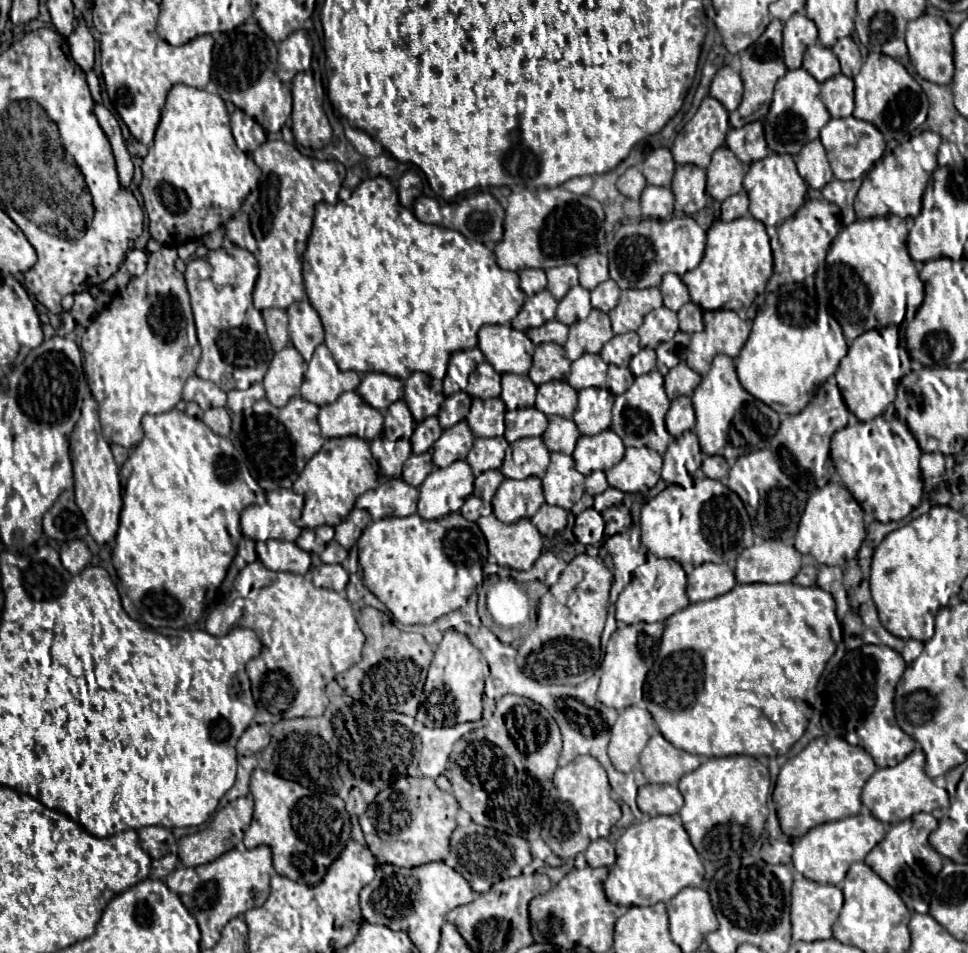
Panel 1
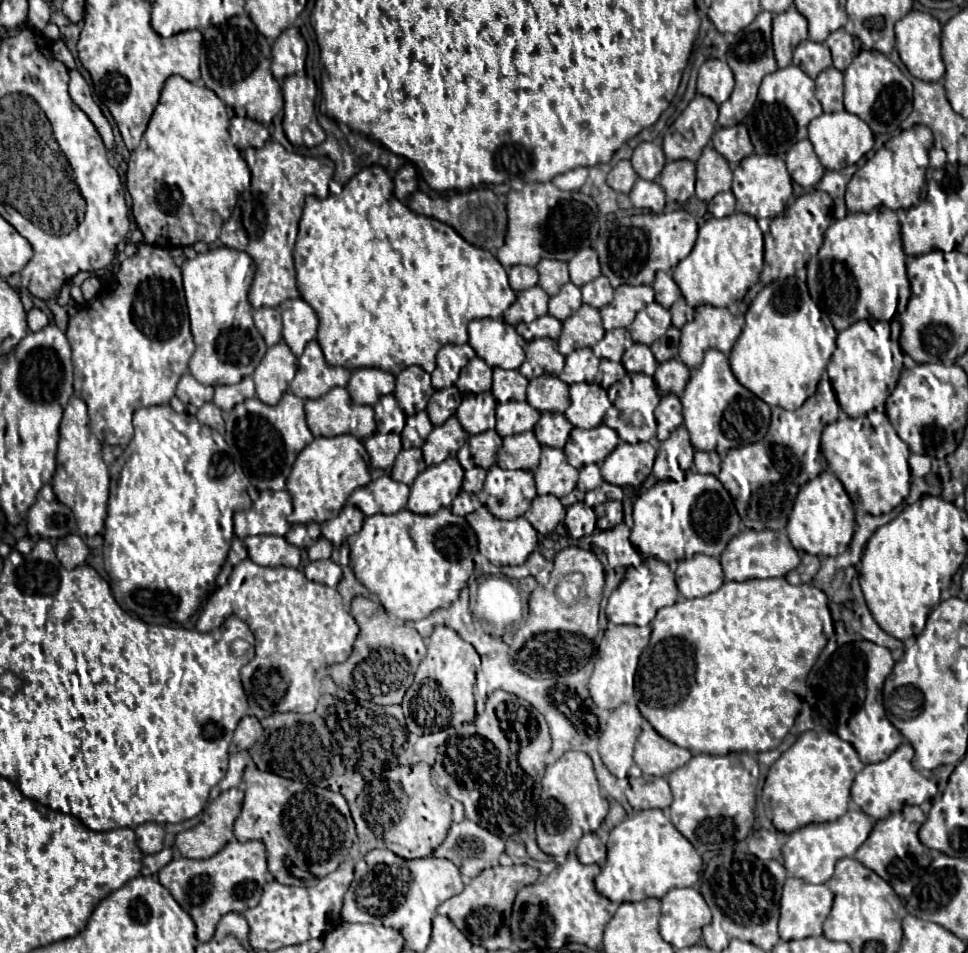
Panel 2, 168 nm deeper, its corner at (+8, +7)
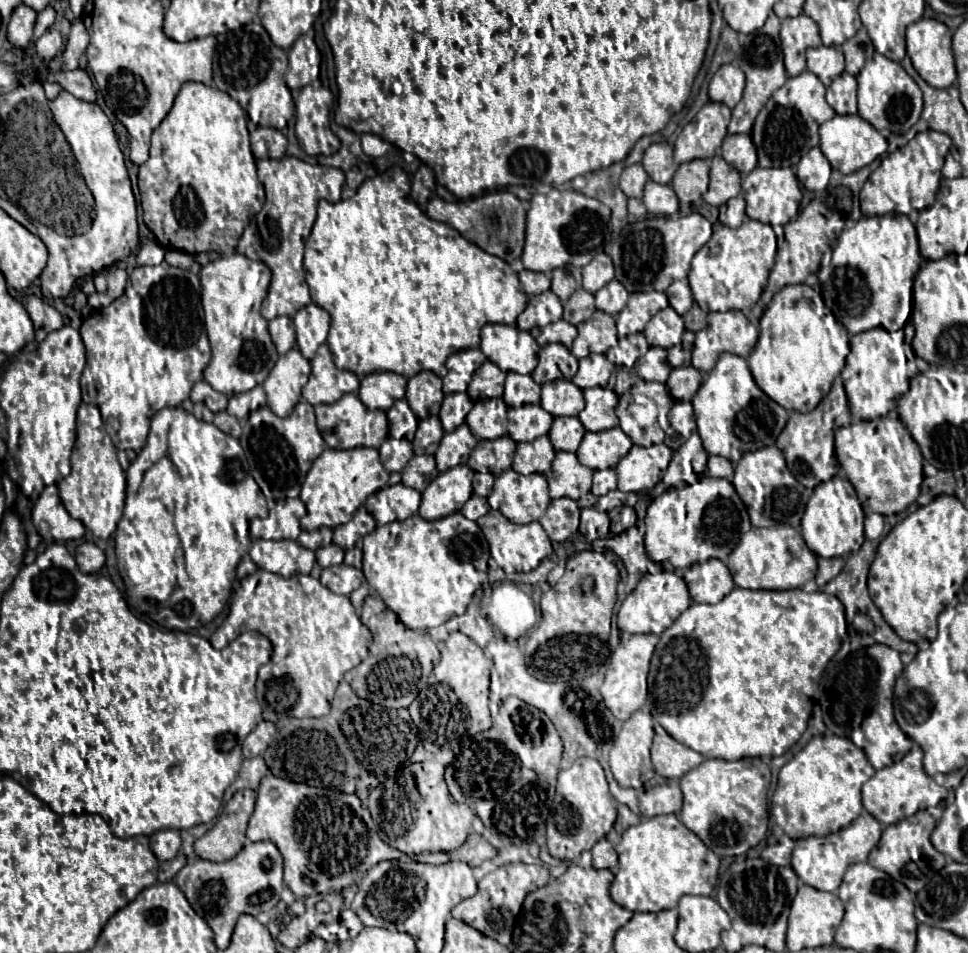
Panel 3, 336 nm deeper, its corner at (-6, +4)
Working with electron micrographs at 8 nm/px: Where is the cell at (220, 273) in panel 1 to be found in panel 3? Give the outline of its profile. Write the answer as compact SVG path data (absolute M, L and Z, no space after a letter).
M230 255L230 257L218 257L204 265L200 269L200 281L202 281L202 307L206 317L206 333L210 337L212 347L212 361L204 369L204 379L220 393L226 393L228 397L250 391L254 385L262 383L270 369L274 367L274 361L278 359L276 347L268 333L268 321L260 315L260 305L266 297L268 285L270 285L270 269L262 261L252 261L244 255Z

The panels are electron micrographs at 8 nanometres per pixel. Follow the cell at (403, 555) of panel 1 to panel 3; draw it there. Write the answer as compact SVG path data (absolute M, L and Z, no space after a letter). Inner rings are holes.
M462 513L436 521L412 515L404 521L380 525L363 538L362 550L362 571L368 585L378 591L384 603L410 629L438 627L450 617L462 615L480 587L480 573L476 569L484 571L484 563L490 557L482 529ZM470 543L476 543L472 545L474 559L468 549Z

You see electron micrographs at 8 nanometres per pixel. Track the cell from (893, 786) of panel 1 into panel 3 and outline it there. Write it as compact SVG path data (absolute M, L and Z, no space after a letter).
M912 745L910 753L906 753L906 757L890 767L884 767L880 771L876 771L862 787L862 805L866 807L866 811L870 815L874 815L882 825L892 825L896 821L900 821L902 817L910 817L920 809L928 809L928 807L936 807L940 801L946 799L948 791L944 787L940 787L922 767L922 759L924 753L920 749L920 745Z

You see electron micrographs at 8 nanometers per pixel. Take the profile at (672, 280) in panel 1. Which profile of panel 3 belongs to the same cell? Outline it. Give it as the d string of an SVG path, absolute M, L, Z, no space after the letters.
M674 281L674 283L666 289L666 295L668 295L670 307L672 307L678 315L684 315L684 313L692 307L692 303L694 303L694 297L692 297L692 291L690 291L688 281Z

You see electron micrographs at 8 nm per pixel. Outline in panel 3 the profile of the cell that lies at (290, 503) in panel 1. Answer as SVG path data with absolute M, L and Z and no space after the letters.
M282 499L270 507L266 519L250 521L250 535L254 539L296 539L300 535L300 517L306 507L300 499Z

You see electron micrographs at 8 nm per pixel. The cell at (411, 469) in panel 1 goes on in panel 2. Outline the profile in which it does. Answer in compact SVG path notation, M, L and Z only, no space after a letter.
M410 448L410 450L402 450L396 456L394 468L392 468L392 478L404 484L412 484L414 478L426 468L424 458L422 458L422 450L420 448Z

